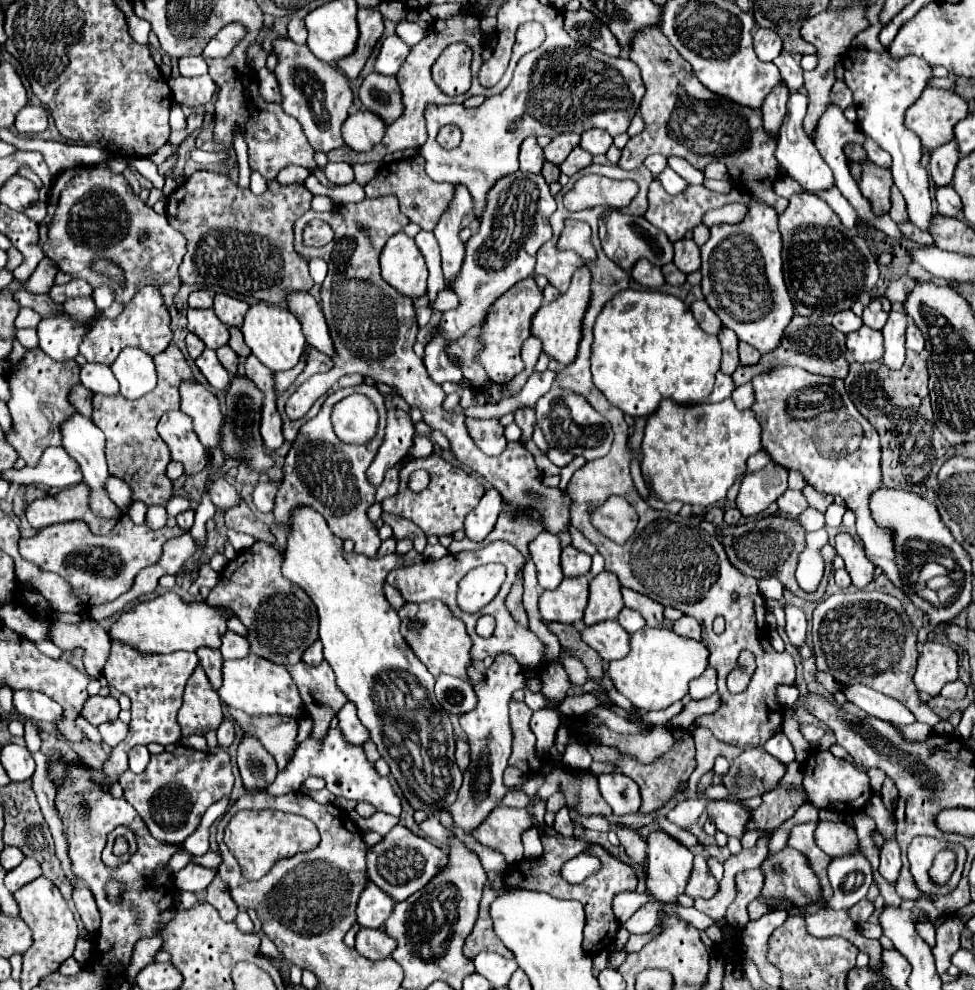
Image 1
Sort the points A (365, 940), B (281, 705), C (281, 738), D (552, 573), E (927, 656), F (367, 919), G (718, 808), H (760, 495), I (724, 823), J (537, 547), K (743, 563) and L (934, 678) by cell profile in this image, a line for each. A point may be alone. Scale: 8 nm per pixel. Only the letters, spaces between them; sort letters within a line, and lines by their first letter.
A
B
C
D J
E L
F
G I
H
K

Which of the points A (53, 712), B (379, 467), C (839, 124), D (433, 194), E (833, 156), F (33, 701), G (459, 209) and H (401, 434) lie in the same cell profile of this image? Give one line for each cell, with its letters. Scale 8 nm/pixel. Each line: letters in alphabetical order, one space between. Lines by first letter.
A F
B H
C E
D
G

